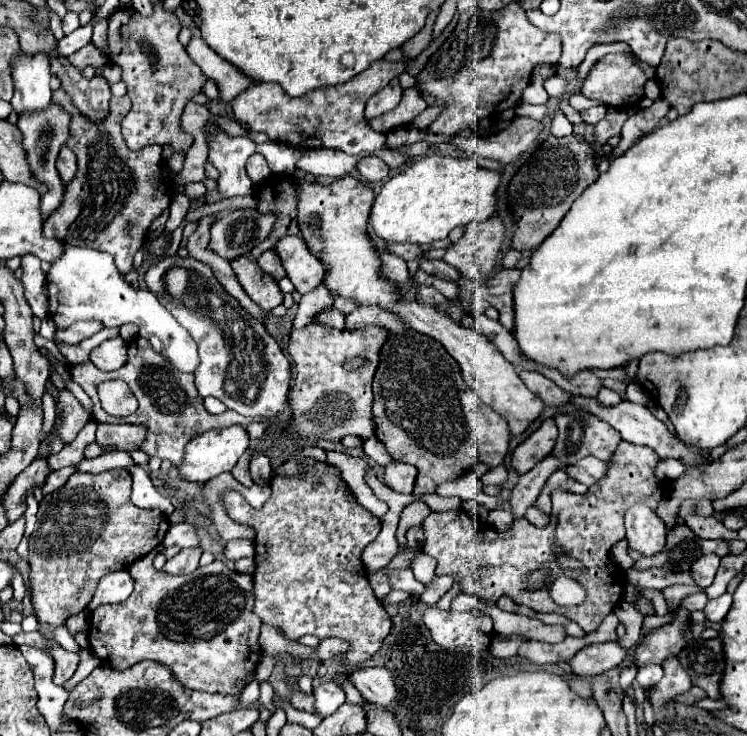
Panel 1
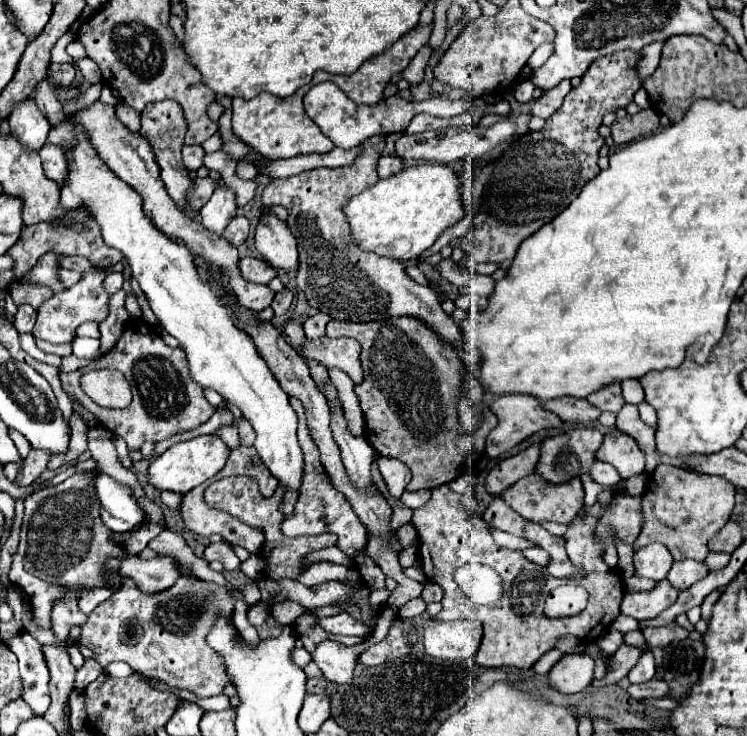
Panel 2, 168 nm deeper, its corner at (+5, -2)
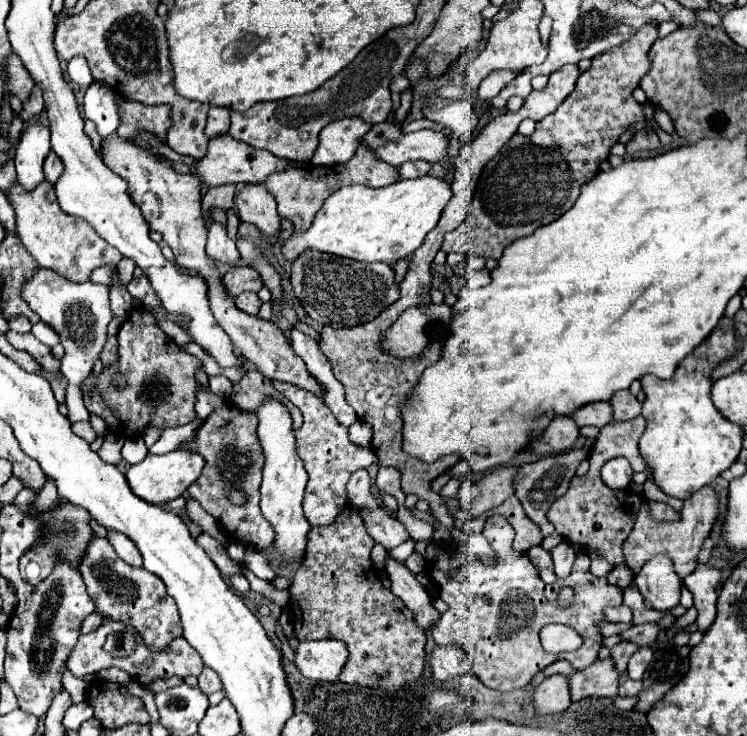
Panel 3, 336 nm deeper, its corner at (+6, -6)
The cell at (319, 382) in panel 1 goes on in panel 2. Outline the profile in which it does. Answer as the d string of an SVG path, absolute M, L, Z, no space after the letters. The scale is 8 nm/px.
M305 338L305 344L299 348L299 356L305 356L307 360L315 360L329 368L339 368L349 374L353 384L361 384L363 372L359 362L359 342L353 338Z

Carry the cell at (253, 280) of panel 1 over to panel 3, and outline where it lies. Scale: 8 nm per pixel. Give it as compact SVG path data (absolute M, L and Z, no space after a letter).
M244 292L244 294L240 294L240 296L234 298L234 304L236 304L238 310L242 310L242 312L246 312L246 314L250 314L250 316L256 316L262 302L258 300L258 294L254 294L254 292Z

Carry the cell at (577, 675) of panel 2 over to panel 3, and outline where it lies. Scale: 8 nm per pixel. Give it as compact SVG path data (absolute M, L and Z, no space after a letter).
M566 676L544 678L534 690L534 710L542 716L564 712L570 706L570 690Z

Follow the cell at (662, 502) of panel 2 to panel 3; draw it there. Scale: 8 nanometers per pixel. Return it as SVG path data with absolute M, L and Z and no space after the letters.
M704 486L702 490L694 492L688 500L684 500L684 508L680 514L682 514L680 522L656 522L648 516L648 510L644 510L644 506L642 506L634 530L630 532L630 536L622 544L624 556L626 556L626 566L632 570L634 576L640 572L644 562L654 558L656 554L664 554L664 556L672 558L674 570L682 580L696 570L696 556L700 552L704 538L710 534L712 524L718 514L716 492L710 486Z

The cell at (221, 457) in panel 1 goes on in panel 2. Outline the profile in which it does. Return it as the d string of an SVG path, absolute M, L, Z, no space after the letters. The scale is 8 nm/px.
M215 434L195 436L191 440L173 444L169 450L165 450L161 456L157 456L147 470L149 482L159 490L171 490L177 494L185 494L191 488L213 478L225 466L227 458L229 458L229 446L219 436L215 436Z

